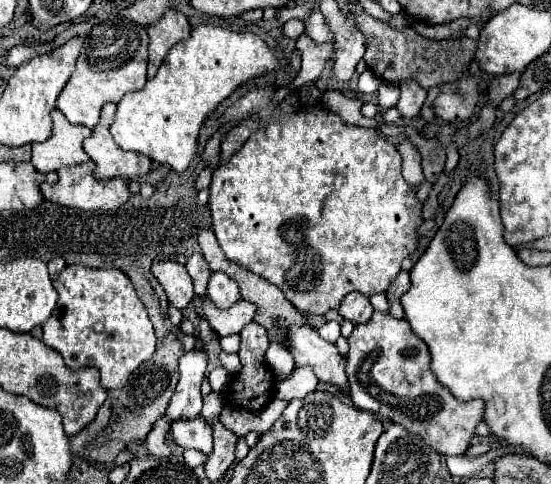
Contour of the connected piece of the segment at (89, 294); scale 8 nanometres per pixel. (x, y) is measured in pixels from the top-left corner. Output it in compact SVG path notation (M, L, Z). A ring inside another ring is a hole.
M65 266L65 270L57 276L53 282L53 288L59 294L57 308L53 310L53 316L43 324L43 342L57 350L65 364L69 368L81 368L81 366L95 366L101 372L101 386L105 390L123 388L127 378L133 374L137 364L147 362L155 354L155 330L147 316L147 310L139 296L135 294L135 288L131 280L121 270L95 270L87 266Z

